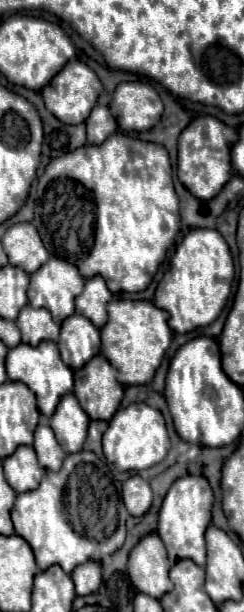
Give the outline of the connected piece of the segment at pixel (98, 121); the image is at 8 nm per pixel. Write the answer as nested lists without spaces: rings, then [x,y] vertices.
[[[95,106],[85,124],[87,124],[87,142],[89,144],[103,144],[103,140],[107,140],[107,136],[117,132],[115,118],[111,116],[107,106]]]

